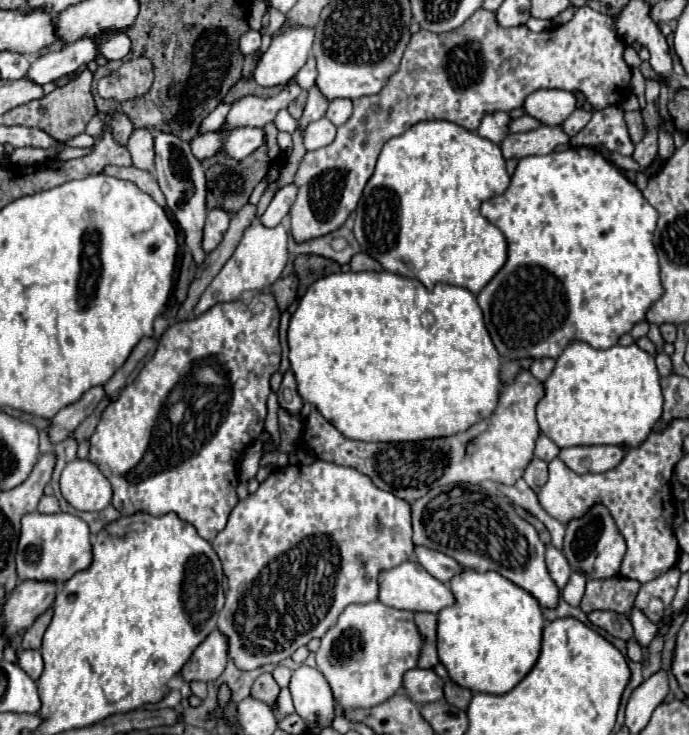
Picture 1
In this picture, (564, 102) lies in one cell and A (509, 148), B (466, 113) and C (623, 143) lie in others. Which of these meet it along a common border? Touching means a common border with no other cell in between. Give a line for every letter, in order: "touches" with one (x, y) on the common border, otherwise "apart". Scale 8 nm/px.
A: touches (551, 125)
B: touches (546, 88)
C: apart

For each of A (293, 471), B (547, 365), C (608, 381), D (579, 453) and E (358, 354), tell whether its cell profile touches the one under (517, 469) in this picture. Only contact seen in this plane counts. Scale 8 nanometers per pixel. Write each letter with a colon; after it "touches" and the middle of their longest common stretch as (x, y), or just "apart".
A: touches (368, 477)
B: touches (534, 376)
C: touches (536, 406)
D: apart
E: touches (406, 440)

